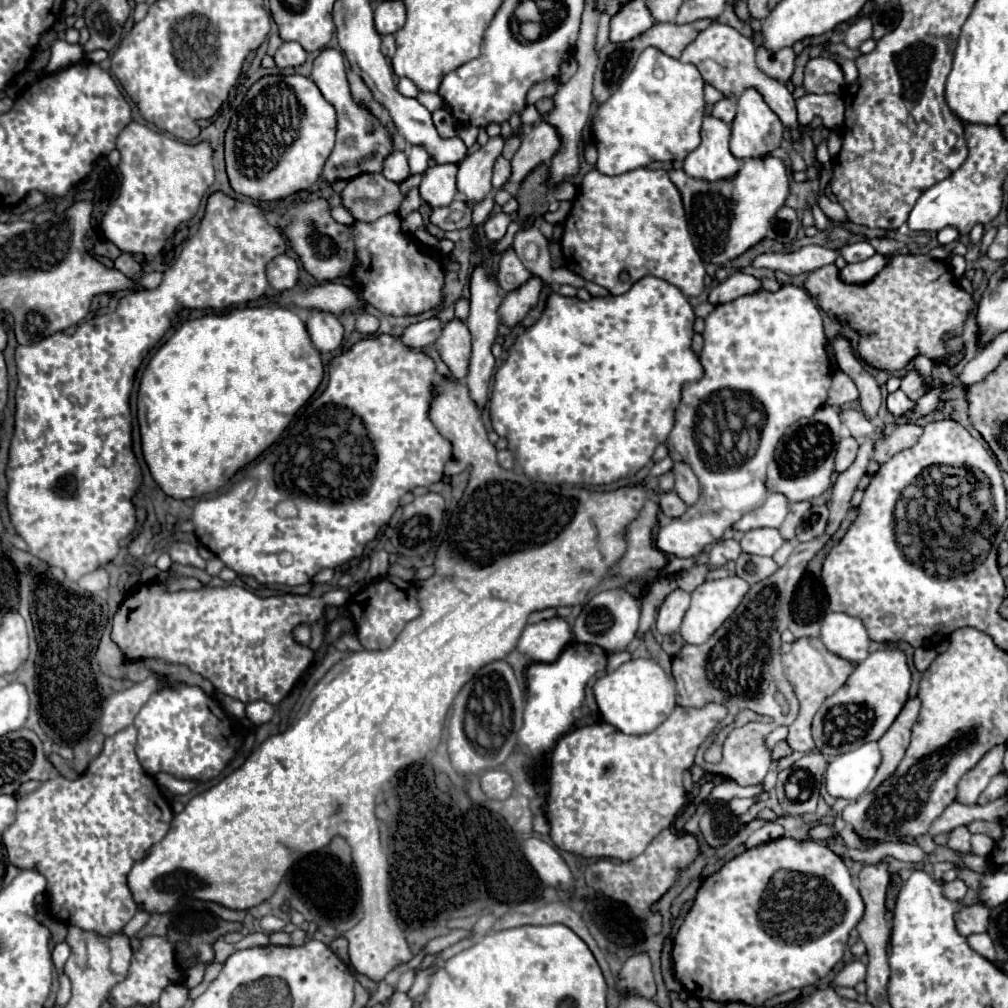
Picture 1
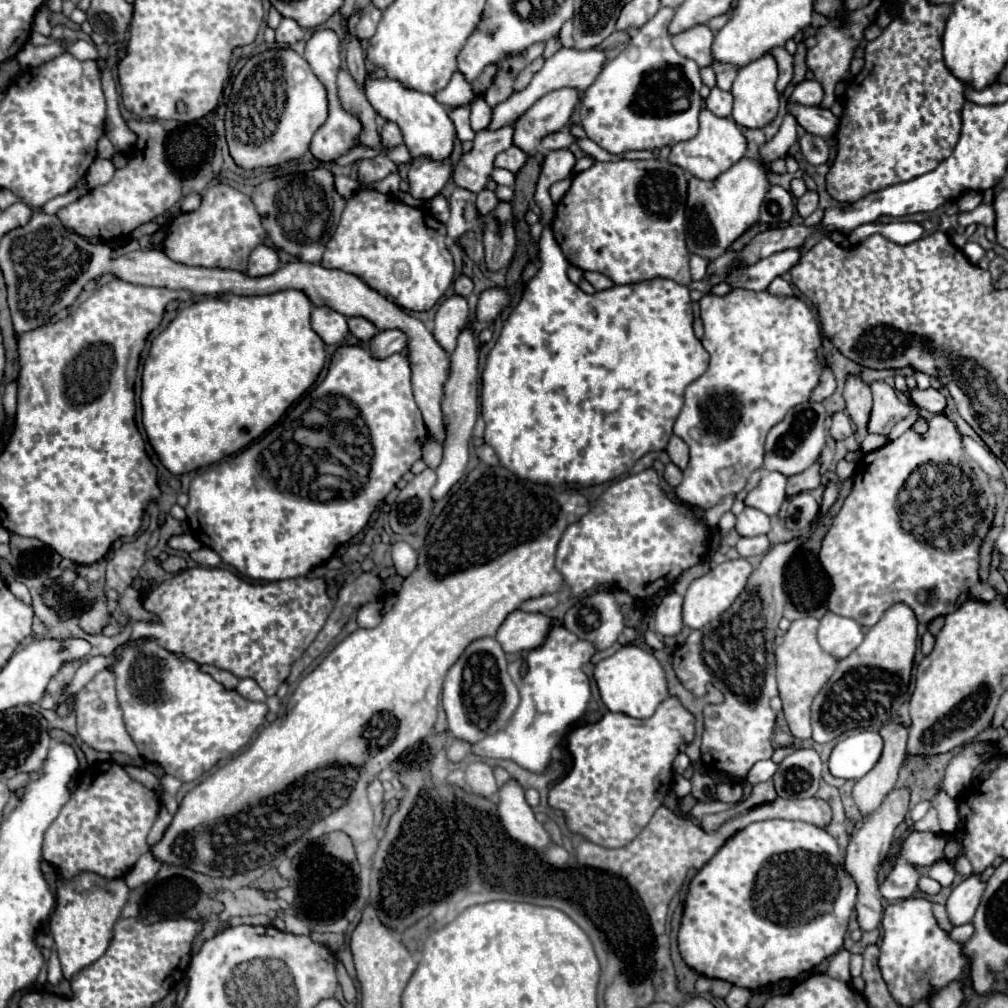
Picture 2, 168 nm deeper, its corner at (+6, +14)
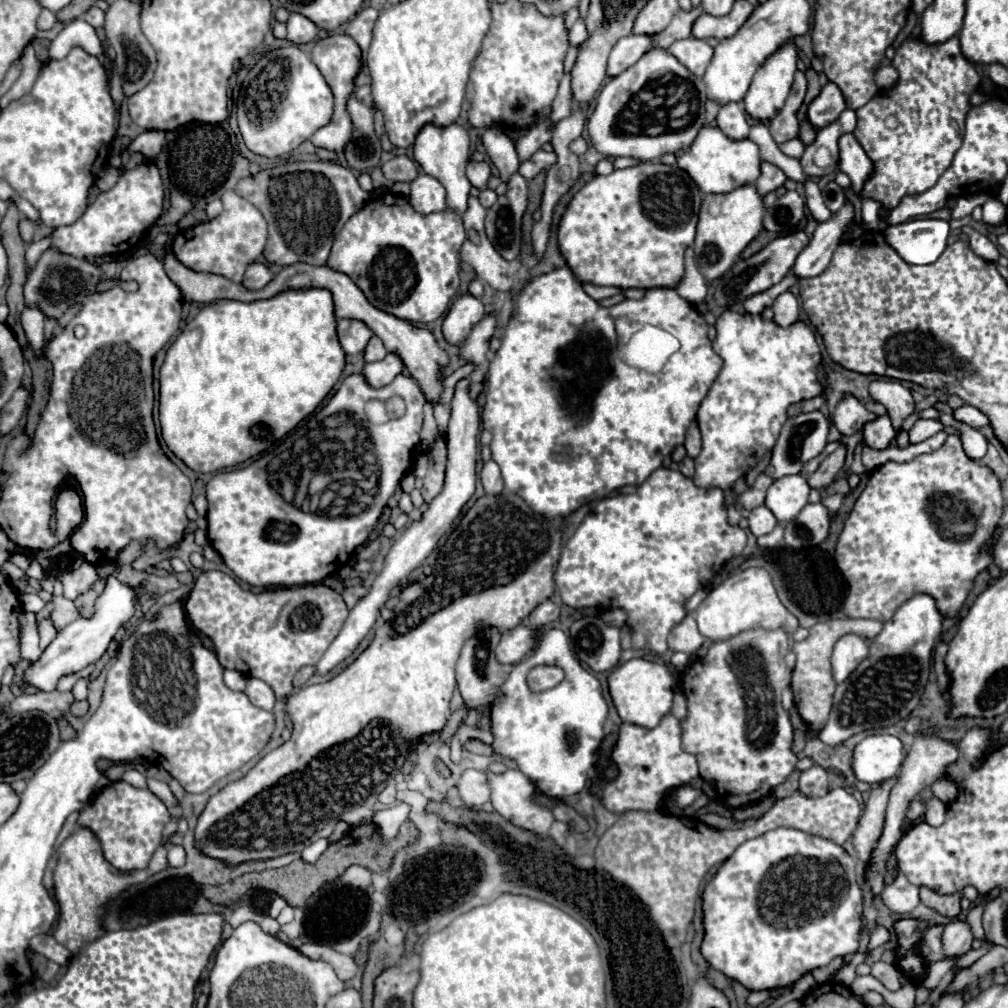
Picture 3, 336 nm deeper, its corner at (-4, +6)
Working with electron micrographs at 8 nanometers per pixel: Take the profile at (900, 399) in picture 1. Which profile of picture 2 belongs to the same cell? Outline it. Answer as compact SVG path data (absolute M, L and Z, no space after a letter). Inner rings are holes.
M908 388L908 398L912 404L920 406L920 408L926 408L928 412L932 414L940 414L946 406L946 398L934 390L934 388L926 388L926 390L920 390L920 388Z

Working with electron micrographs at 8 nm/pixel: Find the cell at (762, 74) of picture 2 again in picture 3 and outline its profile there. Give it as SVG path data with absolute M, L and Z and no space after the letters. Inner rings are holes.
M788 40L756 70L750 90L744 98L746 112L754 120L766 122L784 106L794 80L796 62L798 48L792 40Z

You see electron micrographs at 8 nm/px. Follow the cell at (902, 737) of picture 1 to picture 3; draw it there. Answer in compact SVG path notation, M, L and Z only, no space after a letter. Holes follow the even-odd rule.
M890 778L870 792L870 798L860 816L858 828L852 836L852 844L858 852L858 858L864 864L868 864L868 860L872 856L872 848L876 848L876 840L880 838L880 832L884 828L884 812L886 812L888 796L890 796L890 790L894 784L896 784L896 778Z

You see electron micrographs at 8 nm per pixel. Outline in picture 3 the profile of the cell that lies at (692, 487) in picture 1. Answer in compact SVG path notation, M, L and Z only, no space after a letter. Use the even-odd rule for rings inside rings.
M696 420L690 424L688 432L686 432L686 442L684 442L686 450L688 450L688 456L696 458L700 454L700 446L702 446L702 440L700 440L700 430L698 430L698 424Z

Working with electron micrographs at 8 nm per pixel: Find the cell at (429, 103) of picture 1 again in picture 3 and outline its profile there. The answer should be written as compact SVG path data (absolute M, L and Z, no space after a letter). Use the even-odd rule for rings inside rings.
M420 174L412 184L410 184L410 204L416 208L416 212L420 214L432 214L432 212L442 212L446 208L446 190L444 186L428 176L428 174Z

